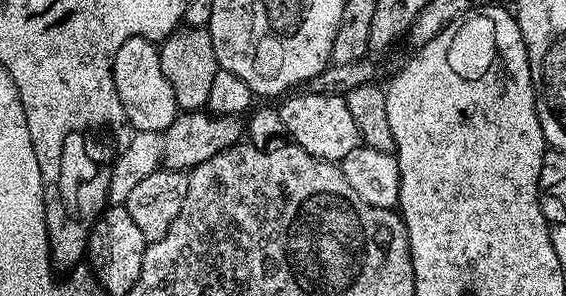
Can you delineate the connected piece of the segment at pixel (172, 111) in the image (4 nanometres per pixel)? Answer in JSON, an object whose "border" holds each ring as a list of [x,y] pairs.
{"border":[[[130,38],[121,45],[114,55],[114,85],[121,99],[124,120],[132,130],[162,133],[179,114],[173,89],[161,72],[158,46],[150,39]]]}

